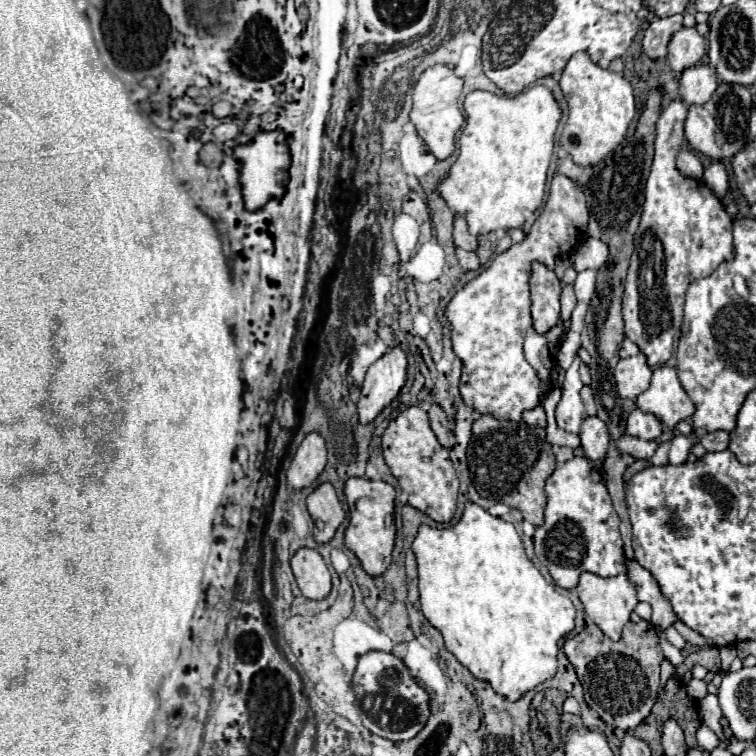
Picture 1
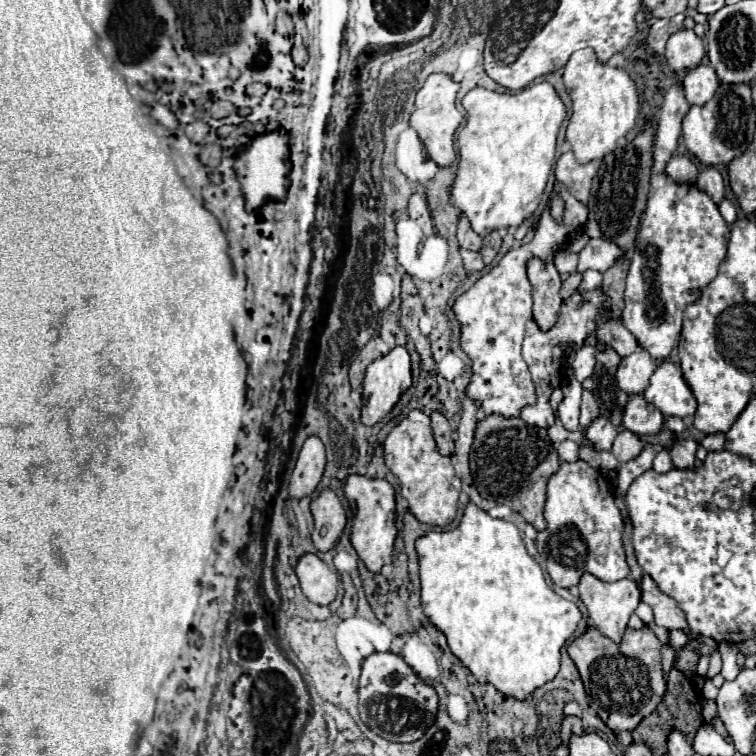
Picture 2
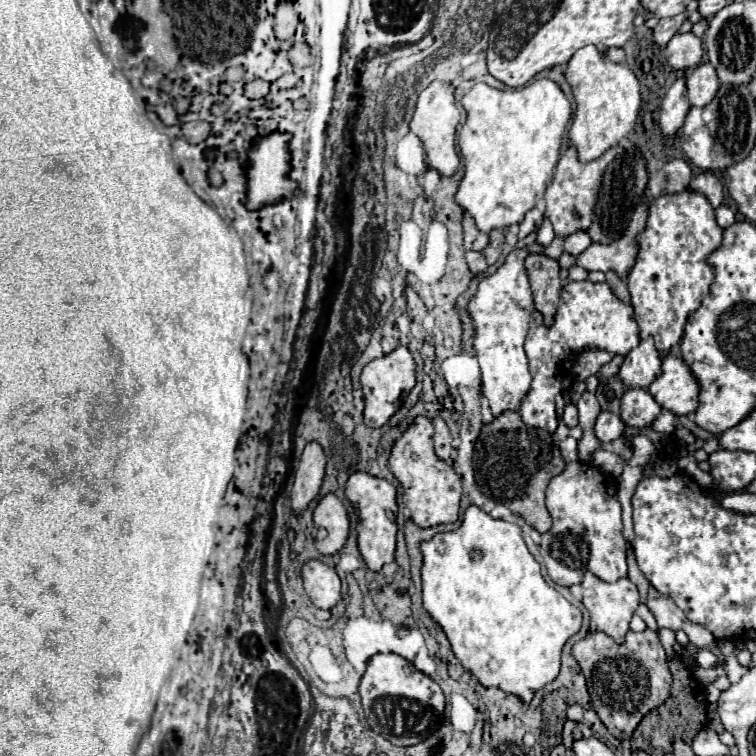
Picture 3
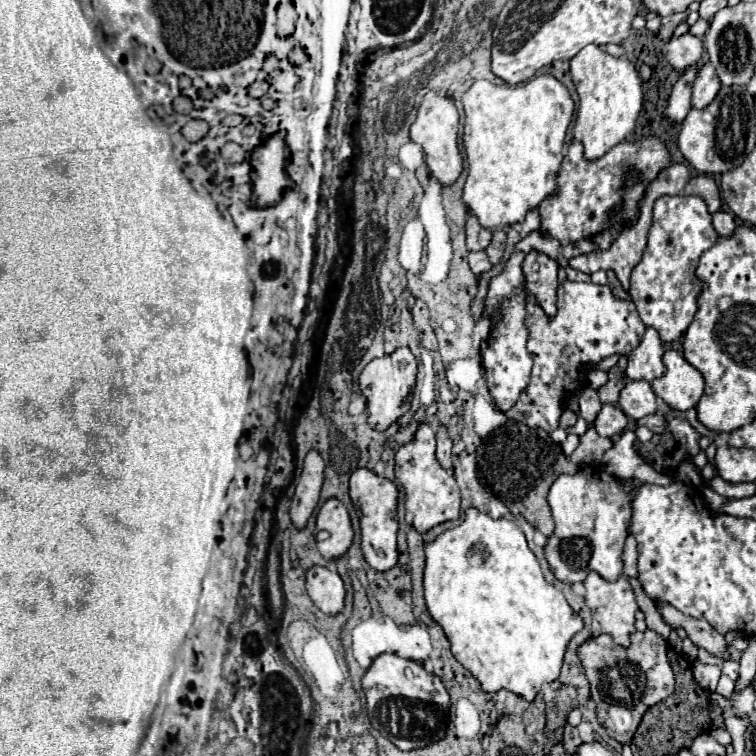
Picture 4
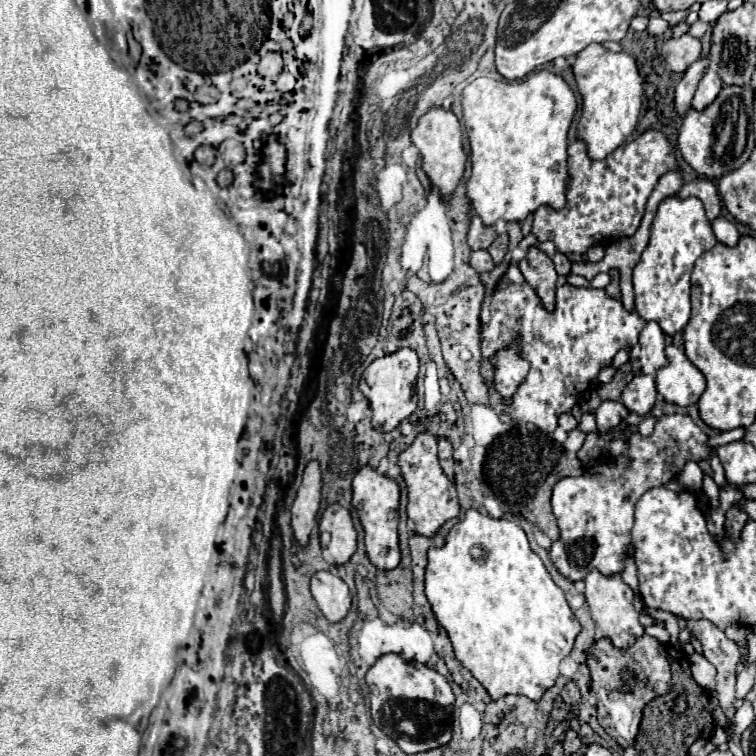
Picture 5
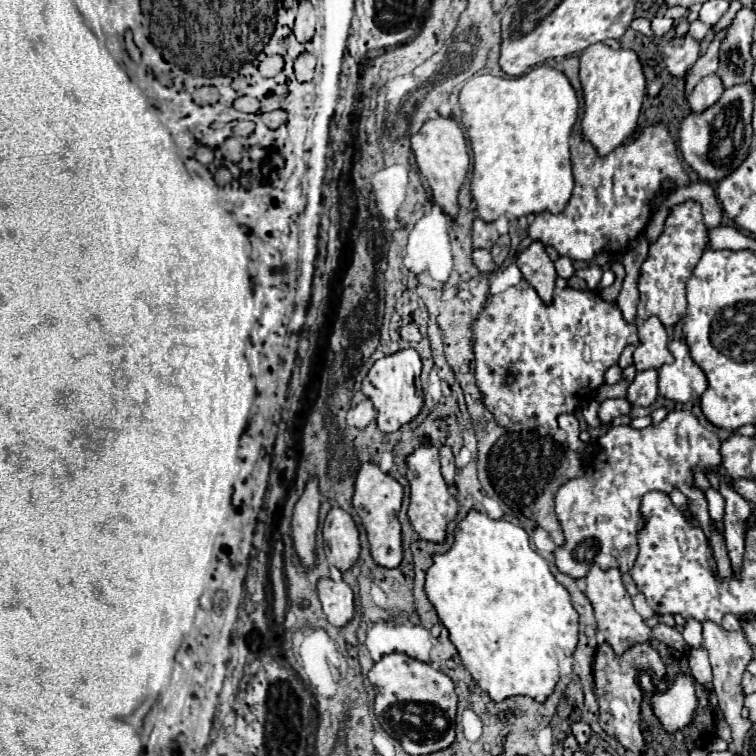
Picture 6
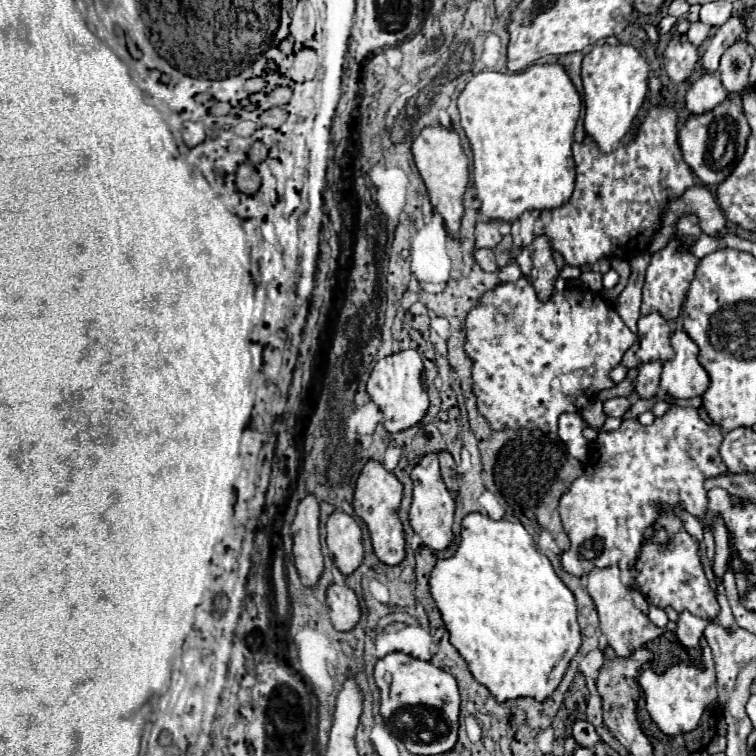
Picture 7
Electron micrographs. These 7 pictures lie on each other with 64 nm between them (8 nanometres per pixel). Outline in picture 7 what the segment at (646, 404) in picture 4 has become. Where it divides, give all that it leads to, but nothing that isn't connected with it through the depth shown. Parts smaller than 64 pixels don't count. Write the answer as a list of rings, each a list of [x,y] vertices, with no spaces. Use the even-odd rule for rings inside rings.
[[[648,362],[638,368],[638,378],[634,386],[634,394],[640,398],[654,398],[658,392],[660,384],[660,374],[662,374],[662,362]]]

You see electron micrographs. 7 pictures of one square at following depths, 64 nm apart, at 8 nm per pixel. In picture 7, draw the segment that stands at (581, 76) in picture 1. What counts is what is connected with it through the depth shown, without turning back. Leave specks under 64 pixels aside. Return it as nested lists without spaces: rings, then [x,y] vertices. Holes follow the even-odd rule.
[[[594,44],[582,60],[584,84],[584,130],[602,152],[612,152],[614,146],[630,130],[644,96],[648,92],[648,64],[632,44]]]

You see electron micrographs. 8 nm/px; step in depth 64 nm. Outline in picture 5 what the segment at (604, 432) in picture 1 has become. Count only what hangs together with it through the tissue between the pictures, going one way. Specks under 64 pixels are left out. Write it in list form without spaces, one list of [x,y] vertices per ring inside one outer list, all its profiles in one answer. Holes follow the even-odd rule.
[[[602,402],[598,412],[596,412],[598,432],[608,434],[608,432],[616,430],[628,418],[628,414],[630,412],[624,408],[622,402]]]

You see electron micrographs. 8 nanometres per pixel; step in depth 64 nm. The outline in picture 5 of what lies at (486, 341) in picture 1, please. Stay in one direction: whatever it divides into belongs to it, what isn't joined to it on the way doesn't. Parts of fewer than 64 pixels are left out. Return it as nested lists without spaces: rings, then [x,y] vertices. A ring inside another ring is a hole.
[[[514,340],[508,348],[498,350],[490,360],[494,366],[494,390],[502,396],[504,404],[510,404],[516,388],[524,382],[530,370],[528,360],[524,360],[524,354],[520,352],[520,342]]]

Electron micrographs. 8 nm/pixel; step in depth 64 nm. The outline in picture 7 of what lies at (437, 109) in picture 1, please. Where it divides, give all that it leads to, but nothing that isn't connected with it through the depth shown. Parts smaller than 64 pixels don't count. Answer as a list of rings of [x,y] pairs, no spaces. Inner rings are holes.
[[[440,124],[428,126],[418,134],[418,138],[414,138],[412,154],[414,154],[416,168],[428,188],[428,196],[430,196],[434,210],[444,218],[446,228],[454,236],[458,236],[460,218],[464,212],[462,194],[468,184],[468,158],[462,150],[462,142],[460,142],[458,132],[452,126],[440,126]]]

